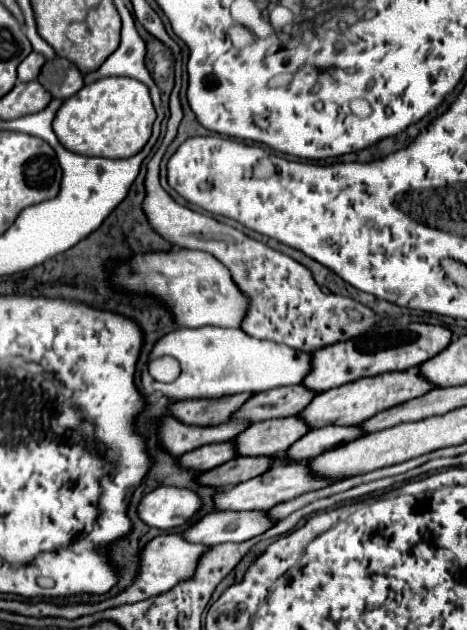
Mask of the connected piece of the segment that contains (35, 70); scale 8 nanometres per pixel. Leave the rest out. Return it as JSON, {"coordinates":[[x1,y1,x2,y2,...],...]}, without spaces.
{"coordinates":[[32,52,32,54,28,54,22,62,20,62,20,66,18,66,18,80,20,82,32,82,32,80,36,80,38,78,38,74,40,74,40,68,42,68,42,64,44,64,44,56,42,54,38,54,38,52]]}

